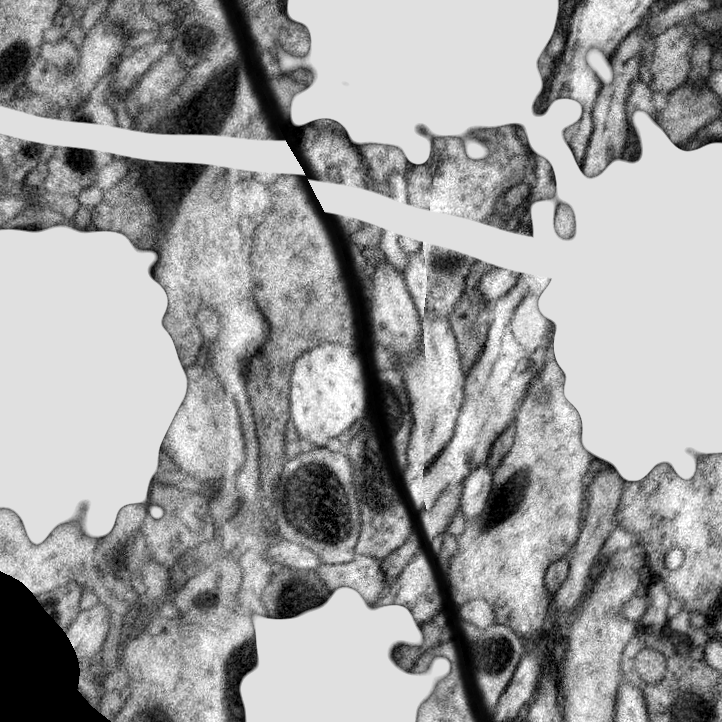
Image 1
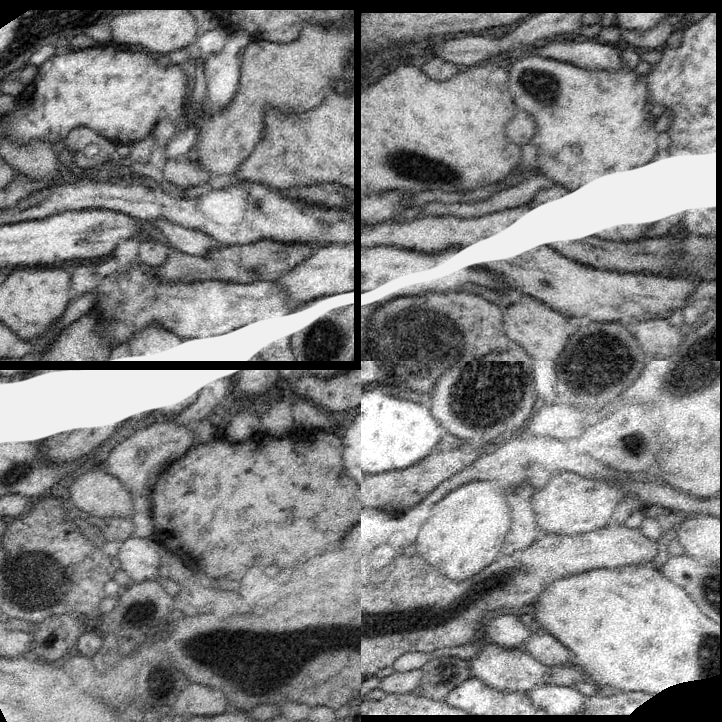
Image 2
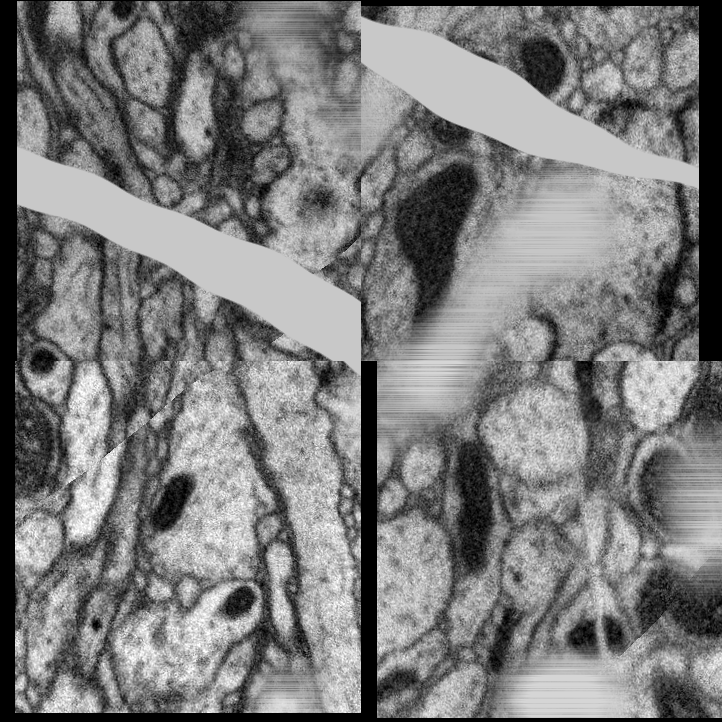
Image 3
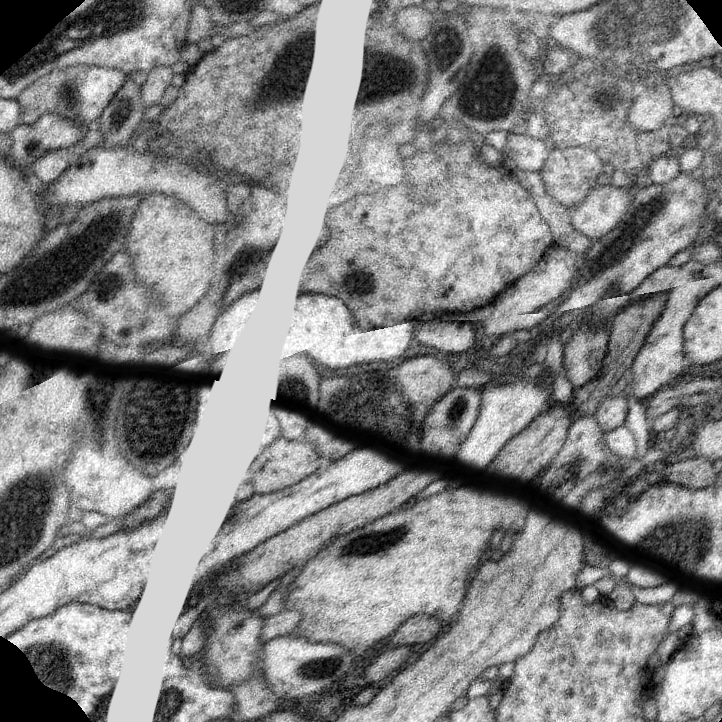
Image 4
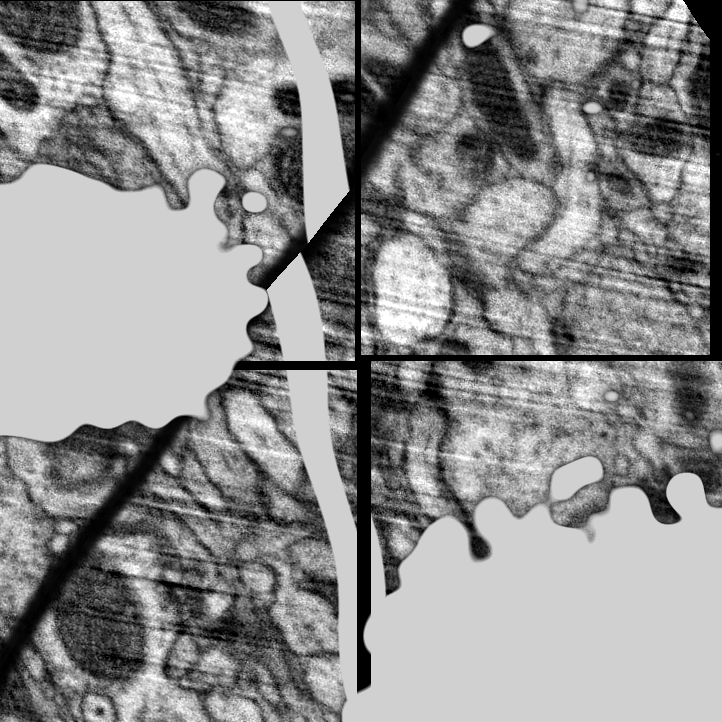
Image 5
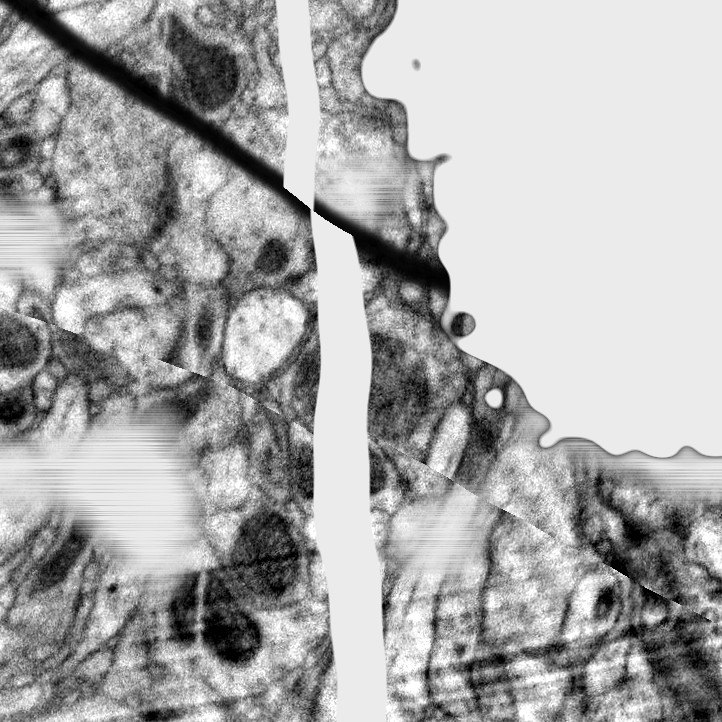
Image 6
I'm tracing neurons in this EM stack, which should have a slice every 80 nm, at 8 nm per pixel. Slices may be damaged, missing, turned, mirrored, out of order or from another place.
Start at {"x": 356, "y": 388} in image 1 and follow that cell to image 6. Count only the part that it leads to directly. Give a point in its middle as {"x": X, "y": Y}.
{"x": 265, "y": 327}

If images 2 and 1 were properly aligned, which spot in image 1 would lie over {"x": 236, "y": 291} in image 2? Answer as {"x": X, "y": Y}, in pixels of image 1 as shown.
{"x": 447, "y": 294}

